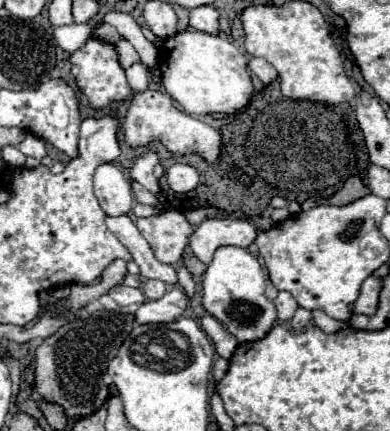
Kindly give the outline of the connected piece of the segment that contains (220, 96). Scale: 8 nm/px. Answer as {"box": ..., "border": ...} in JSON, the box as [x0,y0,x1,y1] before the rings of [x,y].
{"box":[159,30,253,114],"border":[[[185,30],[181,34],[171,36],[163,42],[159,50],[159,68],[161,68],[161,84],[169,92],[169,96],[187,112],[187,114],[235,114],[247,106],[253,96],[251,72],[247,68],[247,56],[229,42],[229,38],[221,32],[205,34],[197,30]]]}

